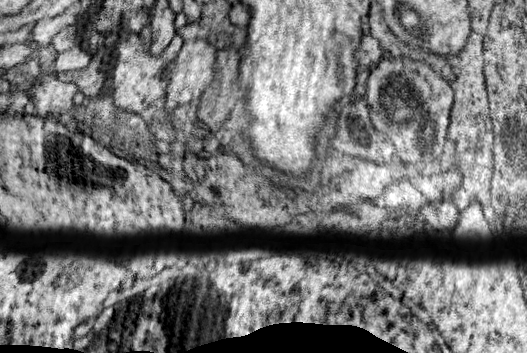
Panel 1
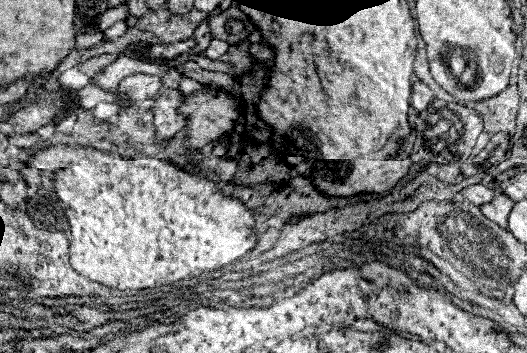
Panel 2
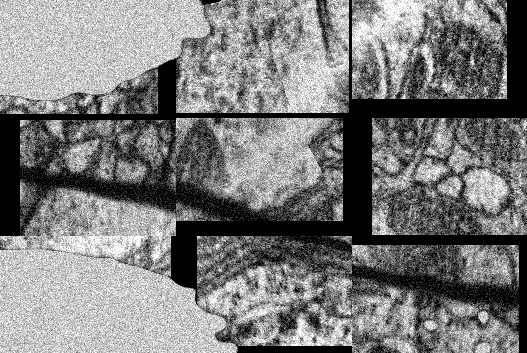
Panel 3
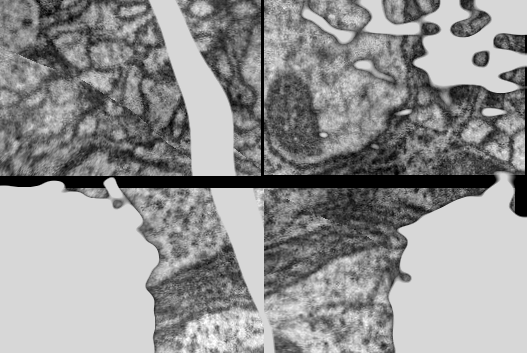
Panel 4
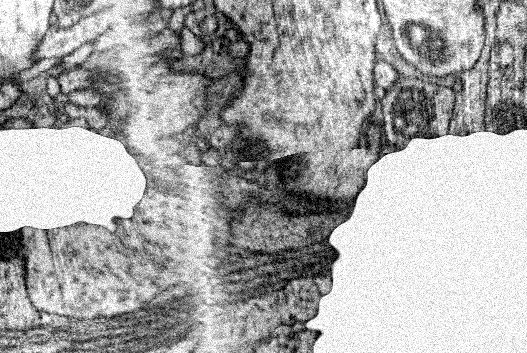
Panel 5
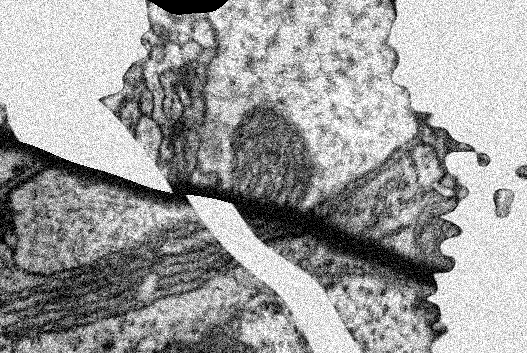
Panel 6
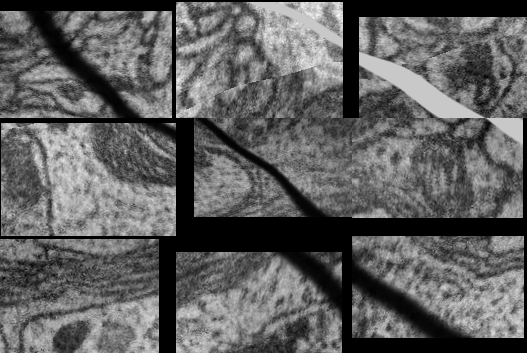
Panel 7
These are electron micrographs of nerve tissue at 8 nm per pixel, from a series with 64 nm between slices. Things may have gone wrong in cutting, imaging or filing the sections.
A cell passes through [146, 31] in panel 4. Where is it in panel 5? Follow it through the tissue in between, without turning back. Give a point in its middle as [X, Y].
[179, 98]

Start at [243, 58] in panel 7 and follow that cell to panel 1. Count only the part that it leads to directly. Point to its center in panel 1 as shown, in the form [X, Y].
[214, 23]

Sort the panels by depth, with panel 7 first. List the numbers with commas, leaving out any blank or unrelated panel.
7, 1, 5, 2, 4, 3, 6

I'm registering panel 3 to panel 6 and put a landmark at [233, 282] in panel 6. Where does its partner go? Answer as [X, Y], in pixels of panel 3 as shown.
[233, 297]

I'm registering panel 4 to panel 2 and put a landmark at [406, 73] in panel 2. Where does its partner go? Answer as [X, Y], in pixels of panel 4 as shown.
[397, 8]

